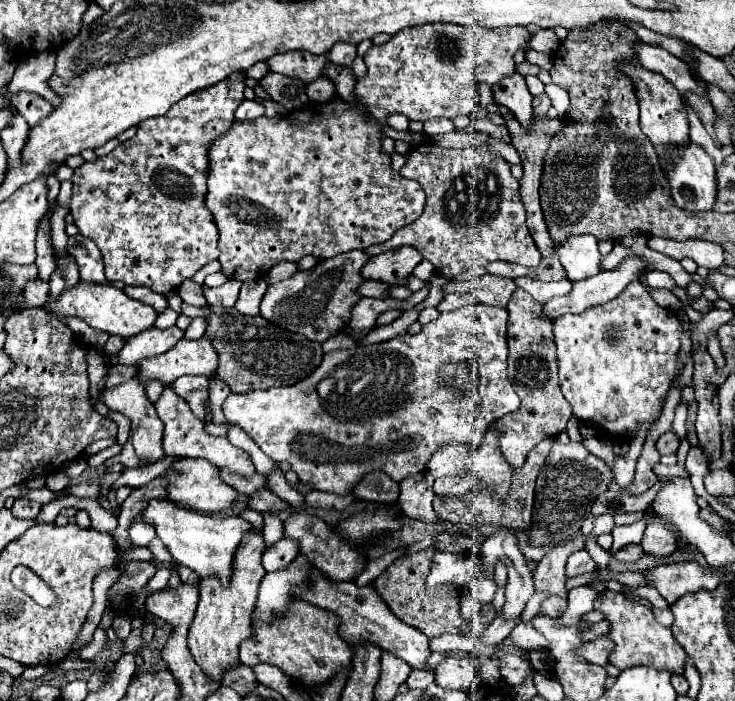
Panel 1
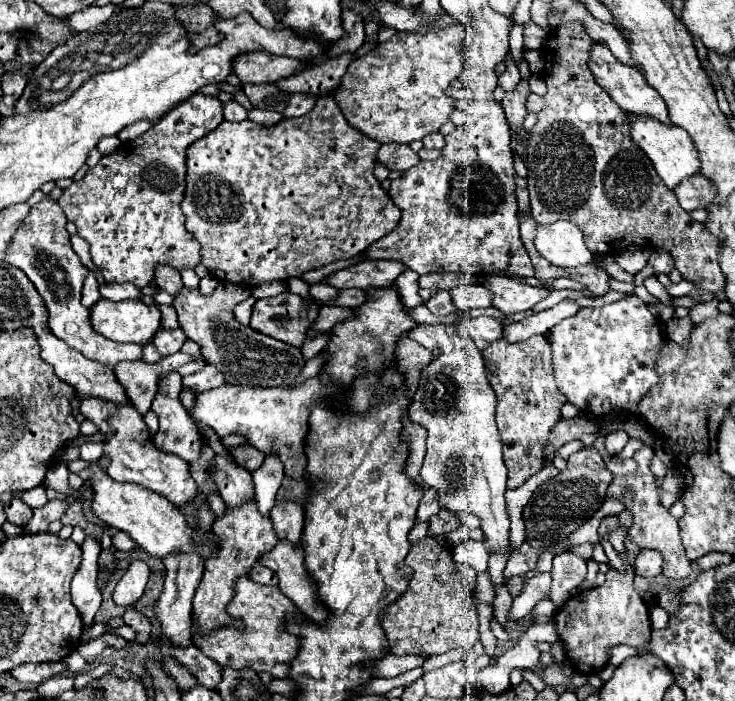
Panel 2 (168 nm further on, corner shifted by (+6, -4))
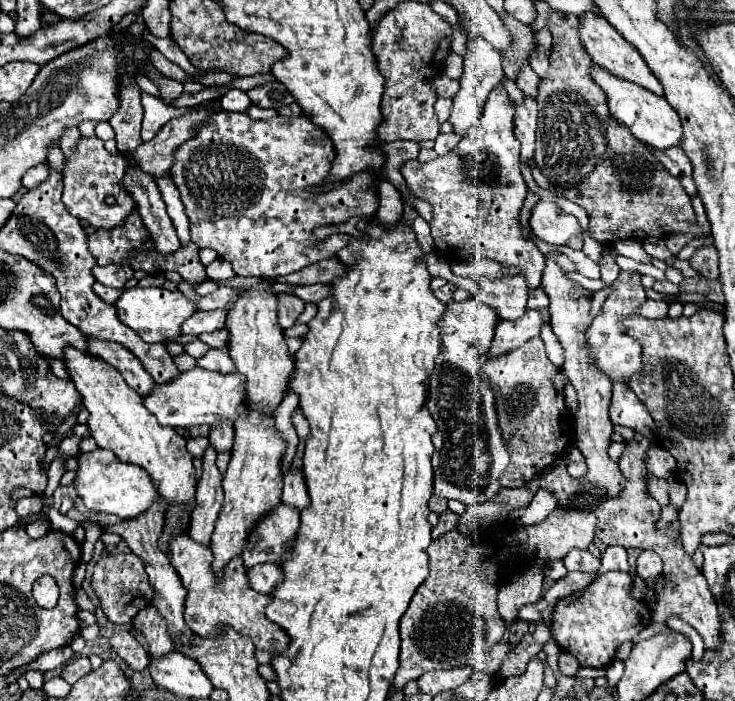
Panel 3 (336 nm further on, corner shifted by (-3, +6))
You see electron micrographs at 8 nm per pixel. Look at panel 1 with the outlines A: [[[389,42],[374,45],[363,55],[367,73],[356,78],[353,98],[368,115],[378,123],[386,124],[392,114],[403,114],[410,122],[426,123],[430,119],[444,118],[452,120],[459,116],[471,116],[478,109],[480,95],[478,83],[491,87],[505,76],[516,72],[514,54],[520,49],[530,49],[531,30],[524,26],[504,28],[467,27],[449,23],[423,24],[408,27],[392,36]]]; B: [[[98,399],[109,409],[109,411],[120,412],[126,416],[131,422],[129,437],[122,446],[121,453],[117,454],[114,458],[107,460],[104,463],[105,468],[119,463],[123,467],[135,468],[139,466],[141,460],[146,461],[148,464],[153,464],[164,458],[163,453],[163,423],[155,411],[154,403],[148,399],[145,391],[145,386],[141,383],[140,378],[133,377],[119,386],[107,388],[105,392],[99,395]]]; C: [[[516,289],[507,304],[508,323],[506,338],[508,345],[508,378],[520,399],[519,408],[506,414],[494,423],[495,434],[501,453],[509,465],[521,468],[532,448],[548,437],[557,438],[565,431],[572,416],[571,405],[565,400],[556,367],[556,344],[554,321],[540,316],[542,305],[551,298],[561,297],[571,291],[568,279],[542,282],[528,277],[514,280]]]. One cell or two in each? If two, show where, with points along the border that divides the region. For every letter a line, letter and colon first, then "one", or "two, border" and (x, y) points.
A: one
B: one
C: two, border (516, 289), (520, 288), (526, 291), (541, 305)

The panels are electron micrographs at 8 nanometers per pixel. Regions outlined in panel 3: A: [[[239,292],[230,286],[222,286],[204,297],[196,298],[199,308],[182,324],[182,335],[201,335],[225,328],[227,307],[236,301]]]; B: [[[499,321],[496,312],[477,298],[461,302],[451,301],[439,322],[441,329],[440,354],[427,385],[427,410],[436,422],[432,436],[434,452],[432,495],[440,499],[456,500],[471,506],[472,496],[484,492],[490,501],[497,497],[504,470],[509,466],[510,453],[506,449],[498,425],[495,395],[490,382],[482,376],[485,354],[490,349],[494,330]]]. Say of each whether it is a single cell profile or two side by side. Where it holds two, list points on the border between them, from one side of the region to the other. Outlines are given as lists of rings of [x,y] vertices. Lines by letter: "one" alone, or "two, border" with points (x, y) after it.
A: two, border (199, 309), (223, 308), (226, 310)
B: one

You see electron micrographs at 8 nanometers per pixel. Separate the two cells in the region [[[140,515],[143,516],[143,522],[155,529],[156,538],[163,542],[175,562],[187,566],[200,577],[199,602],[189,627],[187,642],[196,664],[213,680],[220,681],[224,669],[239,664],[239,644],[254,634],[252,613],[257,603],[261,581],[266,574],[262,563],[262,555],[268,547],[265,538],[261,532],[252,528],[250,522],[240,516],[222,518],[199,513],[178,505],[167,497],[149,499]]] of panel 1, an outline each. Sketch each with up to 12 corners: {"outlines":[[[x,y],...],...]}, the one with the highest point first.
{"outlines":[[[167,497],[140,512],[175,562],[228,586],[251,530]],[[263,534],[235,551],[229,585],[200,578],[187,642],[213,680],[254,634]]]}

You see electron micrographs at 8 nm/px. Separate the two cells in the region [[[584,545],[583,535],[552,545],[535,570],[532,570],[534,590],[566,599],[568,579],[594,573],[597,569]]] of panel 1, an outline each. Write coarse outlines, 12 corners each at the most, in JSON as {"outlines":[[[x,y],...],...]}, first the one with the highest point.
{"outlines":[[[583,535],[552,545],[532,570],[534,590],[566,599],[567,557]],[[585,549],[567,557],[568,579],[594,573],[593,558]]]}

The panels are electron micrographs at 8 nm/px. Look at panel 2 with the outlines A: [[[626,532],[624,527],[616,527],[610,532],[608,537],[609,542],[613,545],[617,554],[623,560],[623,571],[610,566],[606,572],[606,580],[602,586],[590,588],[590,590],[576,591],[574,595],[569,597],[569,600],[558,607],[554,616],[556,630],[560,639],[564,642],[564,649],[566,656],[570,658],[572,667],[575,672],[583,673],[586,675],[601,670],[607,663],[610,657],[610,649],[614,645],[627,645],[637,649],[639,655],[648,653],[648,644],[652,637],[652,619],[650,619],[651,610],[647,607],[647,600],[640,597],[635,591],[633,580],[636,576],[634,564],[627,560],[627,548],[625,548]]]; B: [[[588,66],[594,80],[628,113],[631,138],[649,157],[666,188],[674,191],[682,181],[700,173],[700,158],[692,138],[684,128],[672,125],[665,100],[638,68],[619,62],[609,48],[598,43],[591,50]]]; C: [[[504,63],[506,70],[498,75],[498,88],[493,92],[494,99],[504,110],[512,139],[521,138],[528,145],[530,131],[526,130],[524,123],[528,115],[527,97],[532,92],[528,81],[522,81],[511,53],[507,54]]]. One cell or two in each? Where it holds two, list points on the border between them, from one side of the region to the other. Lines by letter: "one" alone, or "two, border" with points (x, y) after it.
A: one
B: two, border (628, 114), (651, 117), (671, 125)
C: two, border (521, 80), (513, 91), (505, 91), (500, 86), (498, 87)

